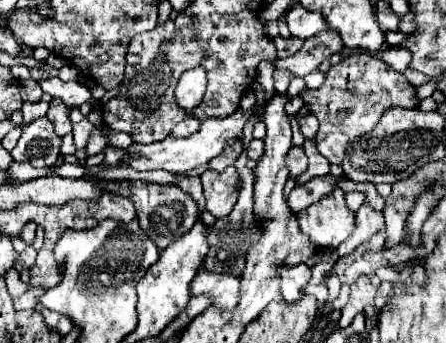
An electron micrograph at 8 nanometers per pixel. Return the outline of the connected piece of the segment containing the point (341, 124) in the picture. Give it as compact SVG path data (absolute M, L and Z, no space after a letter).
M365 52L351 54L339 64L331 66L323 86L317 90L305 90L301 98L309 112L319 120L319 132L315 136L317 148L331 164L341 164L345 158L345 144L371 132L387 108L419 106L415 86L411 86L403 74L395 72L383 60Z

